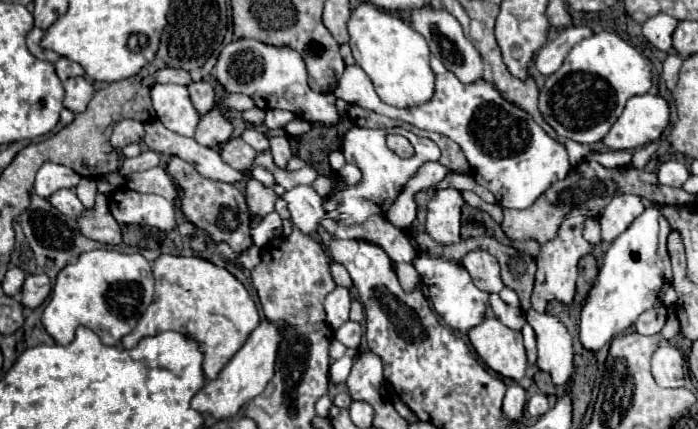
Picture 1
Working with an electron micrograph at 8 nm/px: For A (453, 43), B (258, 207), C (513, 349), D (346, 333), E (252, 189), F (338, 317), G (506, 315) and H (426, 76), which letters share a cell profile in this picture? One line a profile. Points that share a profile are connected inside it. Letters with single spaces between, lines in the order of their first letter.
A
B E
C
D
F
G
H

